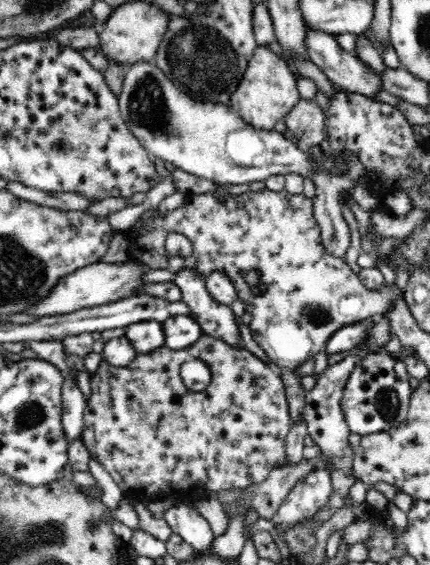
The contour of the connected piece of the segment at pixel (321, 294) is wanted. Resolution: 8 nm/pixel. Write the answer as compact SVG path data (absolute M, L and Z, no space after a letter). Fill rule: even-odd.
M264 189L255 192L248 190L240 195L220 198L214 190L205 194L189 195L182 207L170 211L164 219L155 213L155 209L146 211L140 218L146 231L142 235L127 235L131 259L142 260L154 270L170 270L172 273L182 268L196 268L202 274L202 278L208 276L209 271L214 268L228 274L237 291L237 297L243 301L245 311L252 316L249 328L253 340L264 351L266 361L279 372L284 383L291 428L297 427L297 424L303 421L306 406L307 393L303 389L301 375L298 372L300 367L306 360L314 358L320 349L326 348L328 339L336 330L351 323L378 318L396 298L402 298L402 294L396 289L390 290L384 285L378 291L366 289L360 276L352 272L344 258L334 257L325 250L321 244L318 224L313 216L311 199L303 193L293 195L285 189L278 193ZM171 231L184 235L190 241L190 255L170 255L164 241ZM248 269L261 271L262 282L256 288L250 288L242 278L242 274Z

